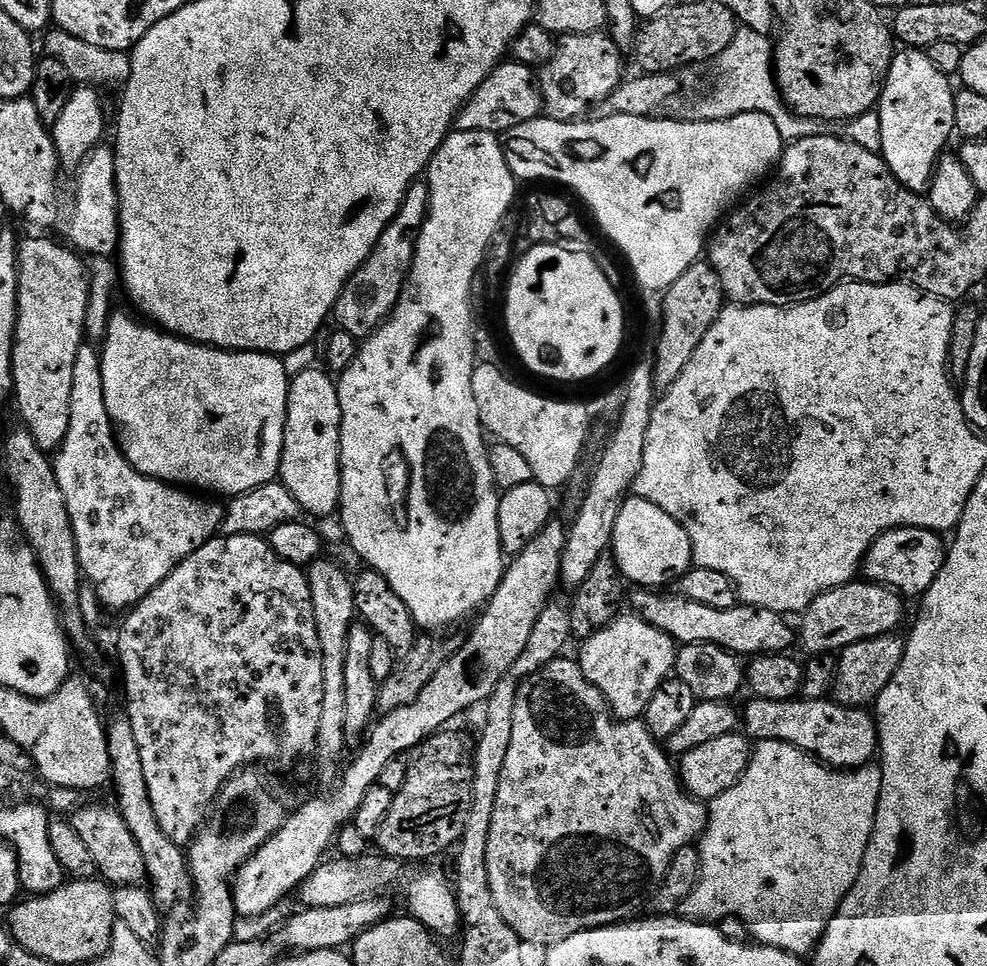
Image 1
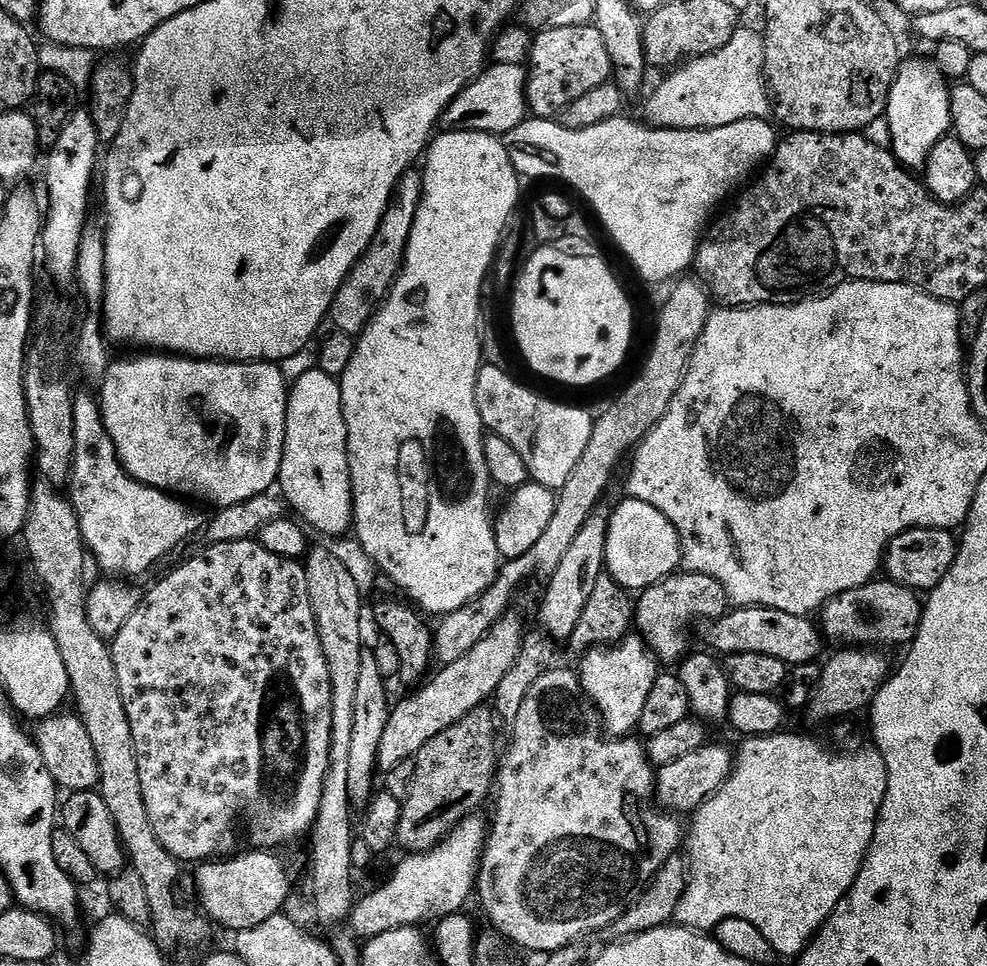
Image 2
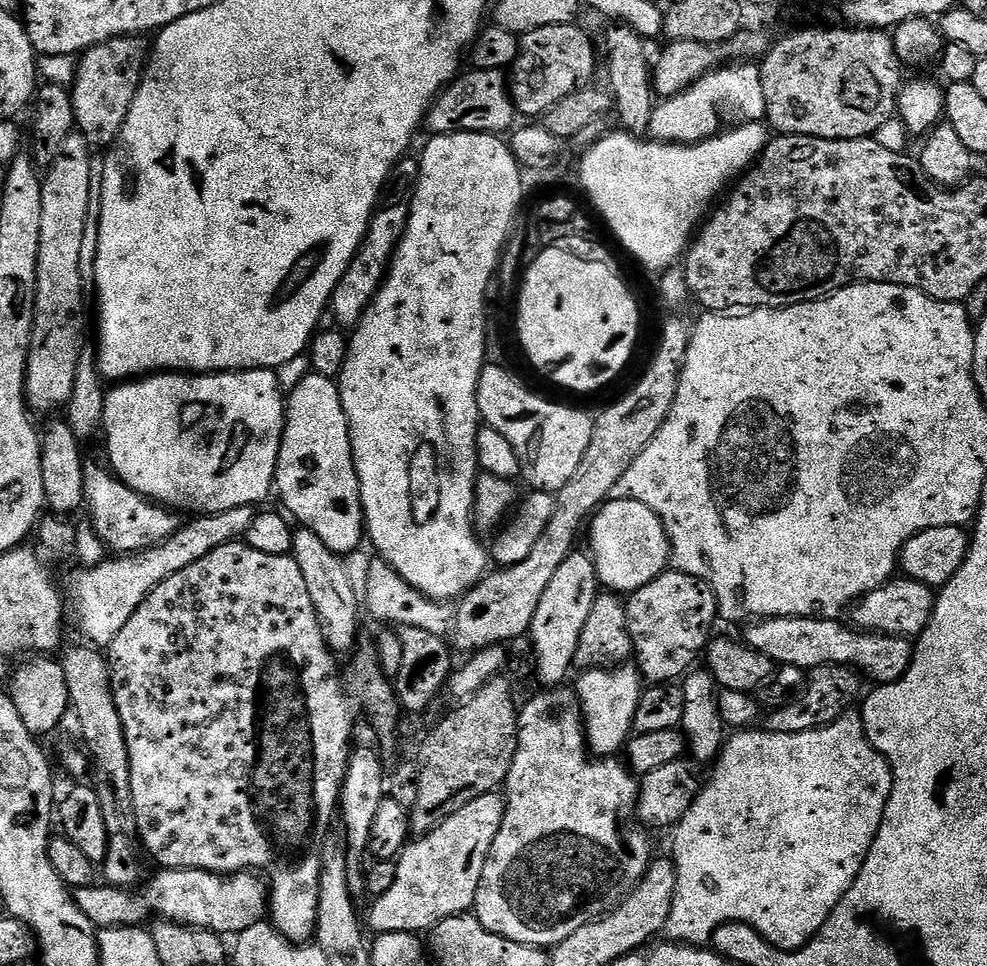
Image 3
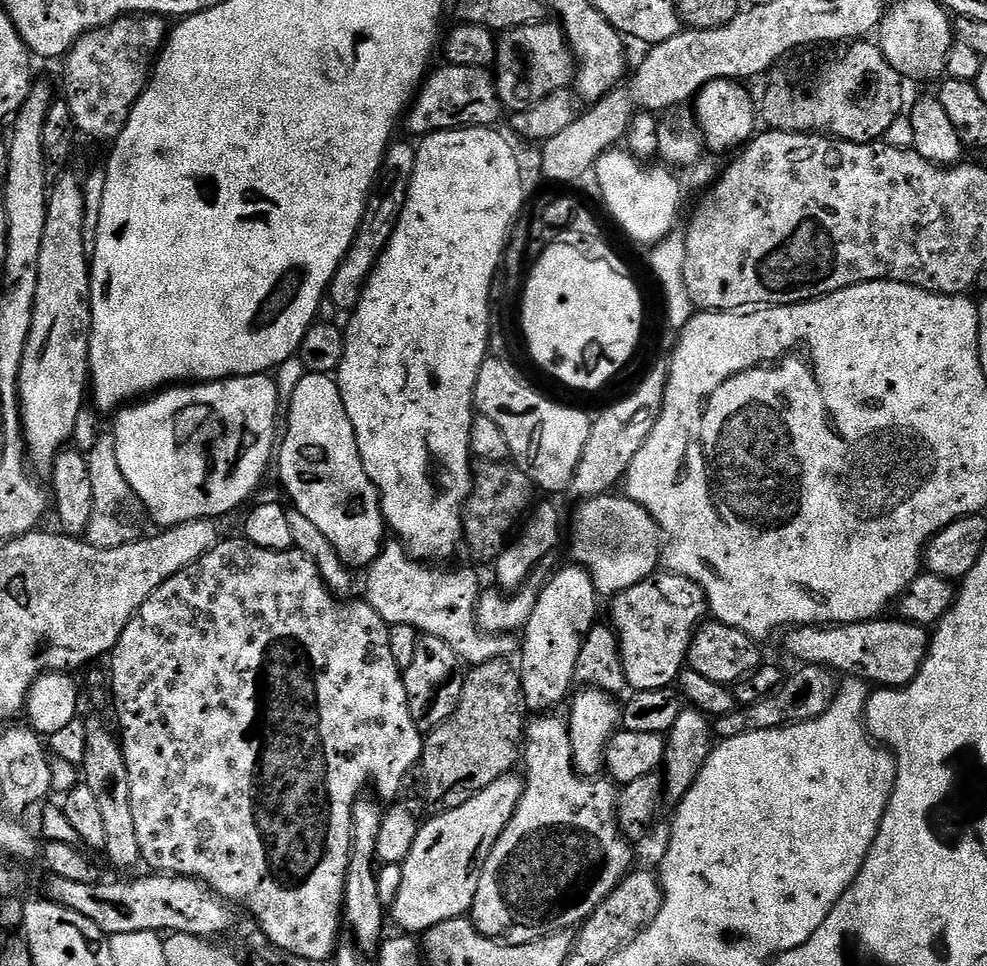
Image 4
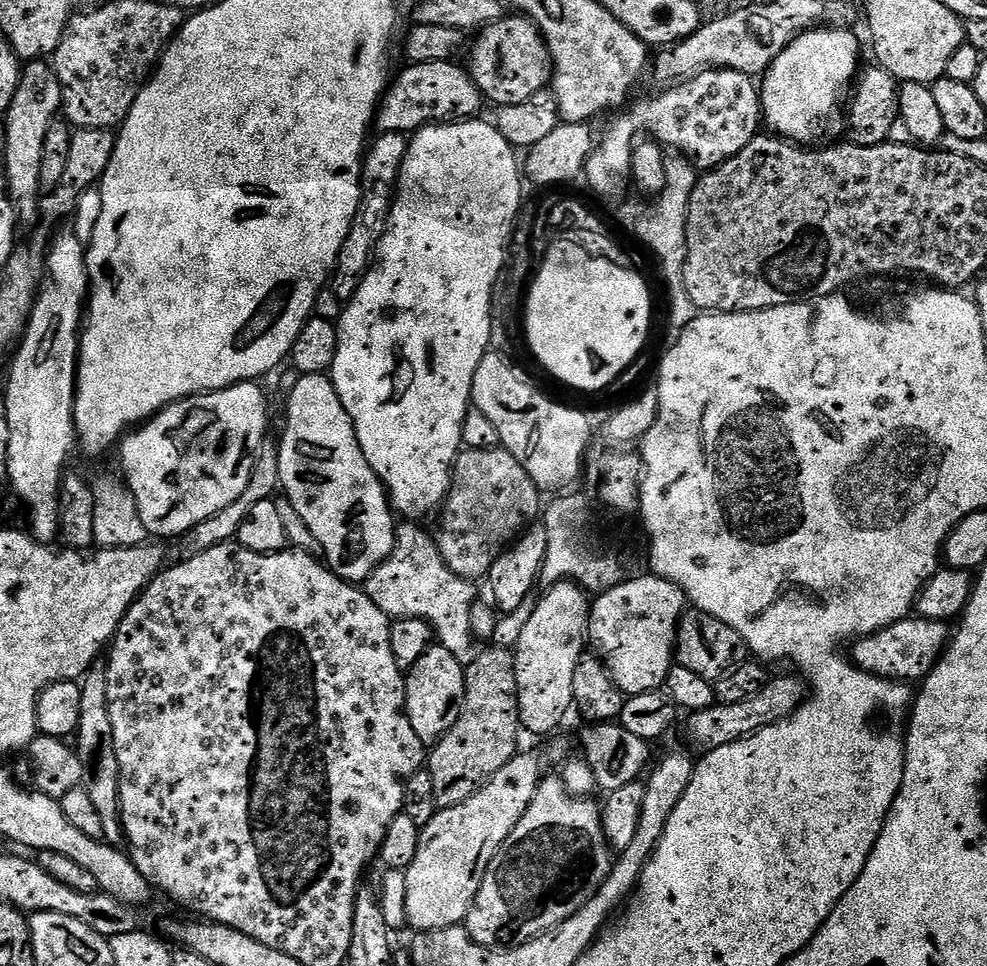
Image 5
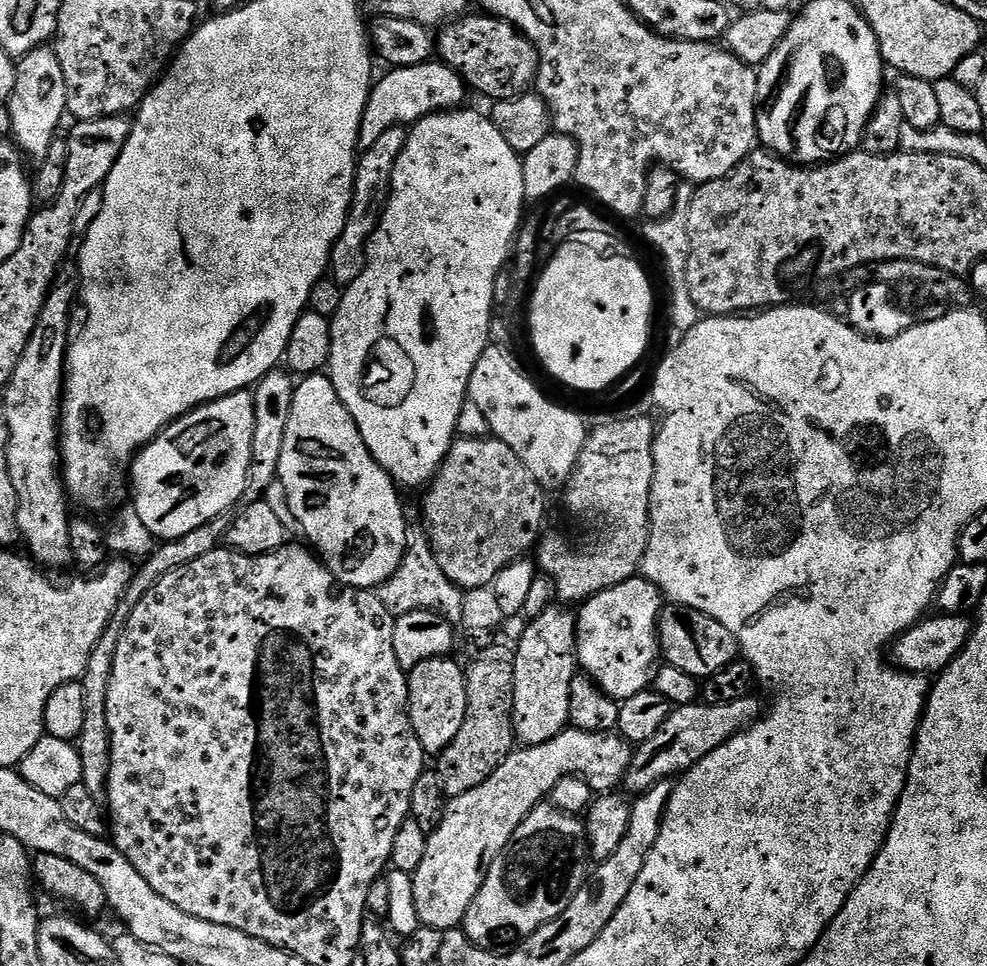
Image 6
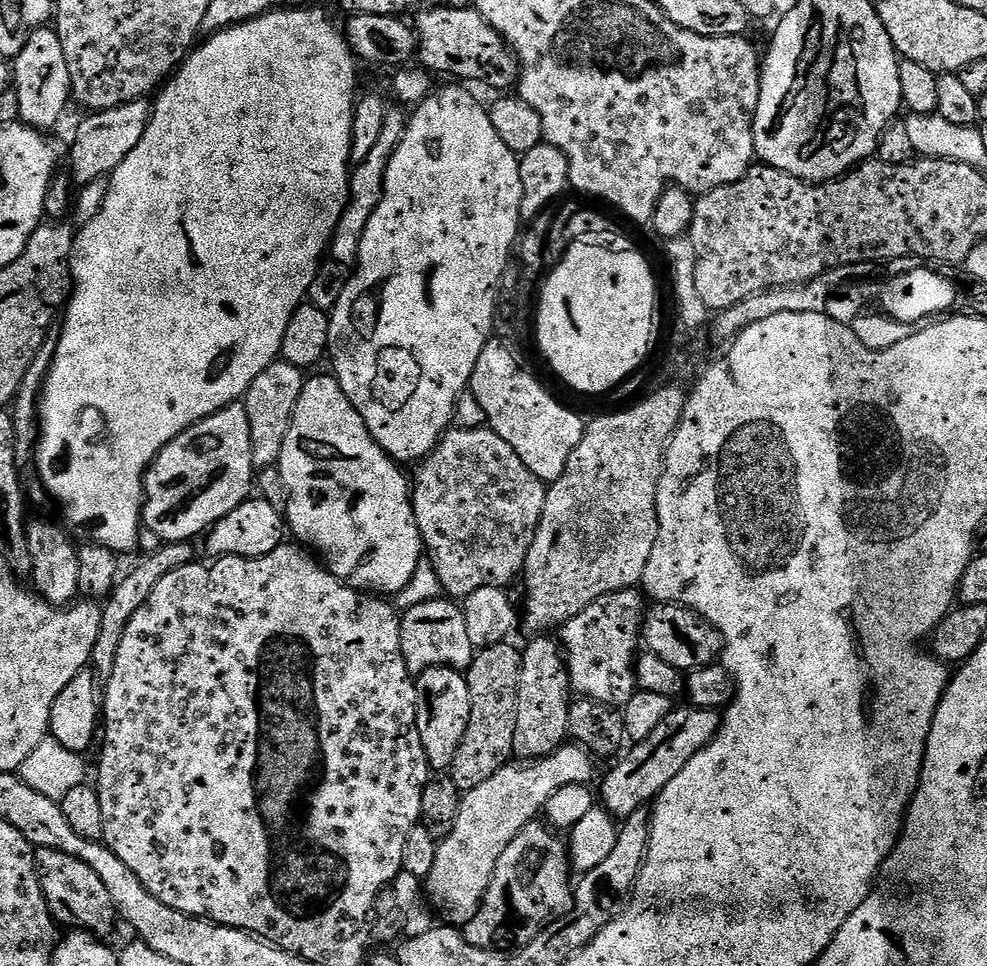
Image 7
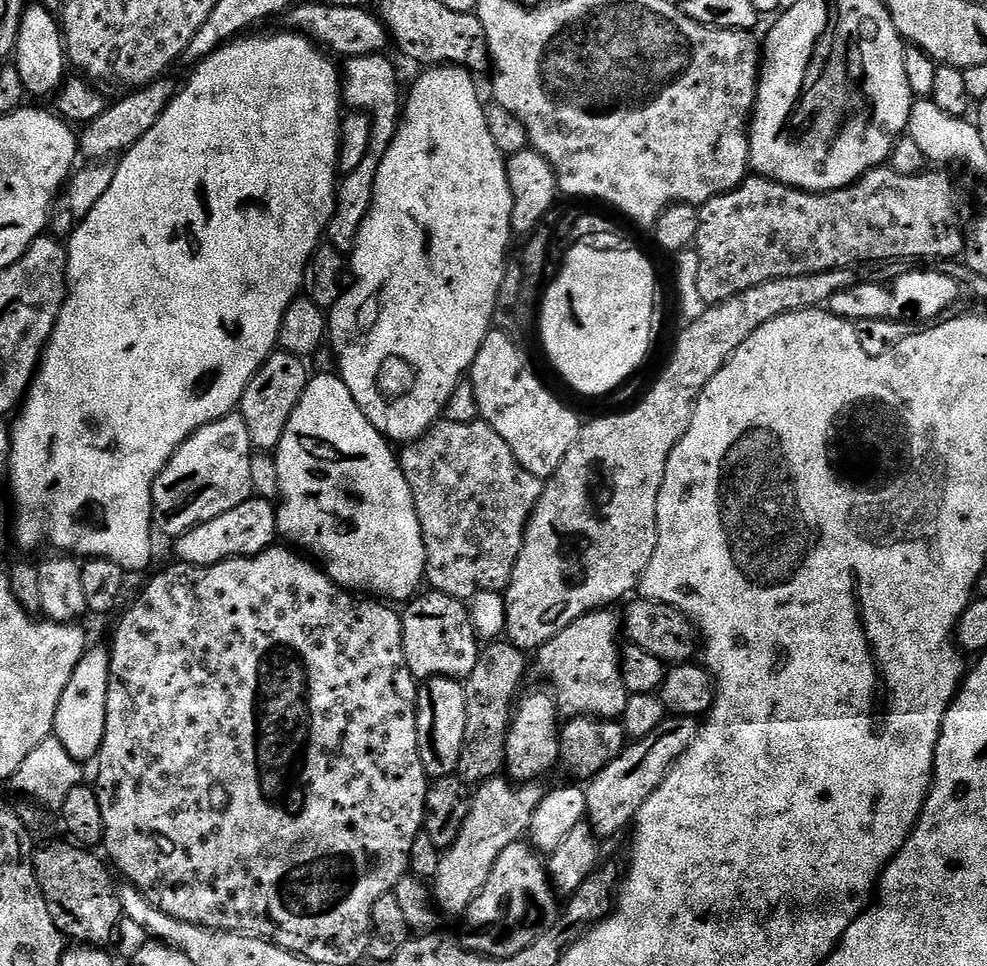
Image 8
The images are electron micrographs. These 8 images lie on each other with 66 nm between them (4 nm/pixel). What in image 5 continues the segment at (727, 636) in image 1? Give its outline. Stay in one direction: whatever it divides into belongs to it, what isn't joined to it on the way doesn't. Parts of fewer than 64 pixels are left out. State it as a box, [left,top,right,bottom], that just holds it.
[850,618,950,682]

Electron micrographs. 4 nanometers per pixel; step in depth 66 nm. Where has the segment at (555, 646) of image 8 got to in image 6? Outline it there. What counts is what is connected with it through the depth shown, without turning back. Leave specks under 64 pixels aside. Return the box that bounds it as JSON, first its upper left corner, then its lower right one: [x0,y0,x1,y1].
[576,574,666,702]

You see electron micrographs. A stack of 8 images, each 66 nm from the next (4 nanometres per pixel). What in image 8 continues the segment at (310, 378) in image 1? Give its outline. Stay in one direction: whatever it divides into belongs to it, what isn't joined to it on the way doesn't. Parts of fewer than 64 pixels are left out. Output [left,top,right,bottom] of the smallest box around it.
[274,374,428,602]

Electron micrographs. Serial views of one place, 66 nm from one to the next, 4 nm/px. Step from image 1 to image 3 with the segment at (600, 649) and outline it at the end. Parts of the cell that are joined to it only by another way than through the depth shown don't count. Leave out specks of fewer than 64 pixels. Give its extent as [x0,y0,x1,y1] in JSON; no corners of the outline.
[574,666,646,758]

